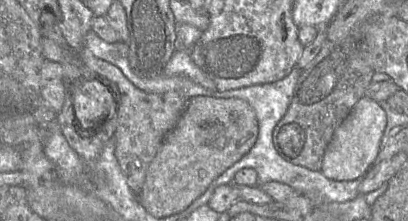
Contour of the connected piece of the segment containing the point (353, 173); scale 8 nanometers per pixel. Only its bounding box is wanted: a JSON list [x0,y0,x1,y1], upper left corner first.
[323,96,387,181]

